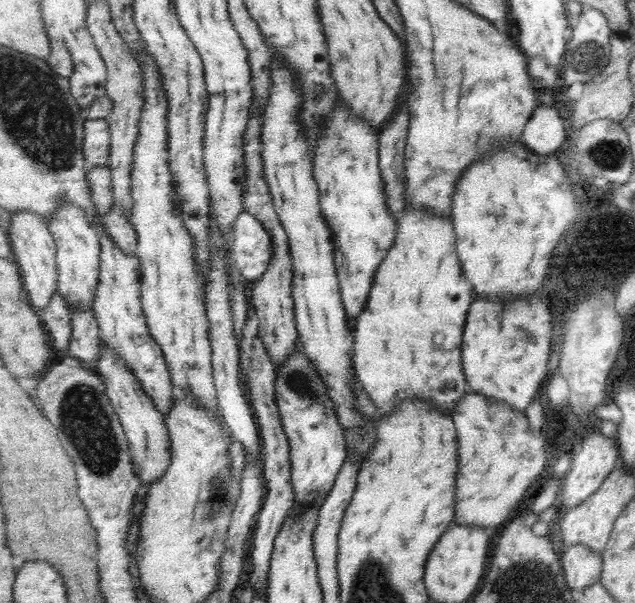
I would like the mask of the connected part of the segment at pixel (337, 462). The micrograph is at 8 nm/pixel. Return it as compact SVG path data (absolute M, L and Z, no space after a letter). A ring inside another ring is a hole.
M297 350L295 356L291 356L291 360L276 371L276 401L283 429L291 445L296 502L320 509L330 496L349 455L345 428L339 424L336 404L330 397L330 386L301 350Z

